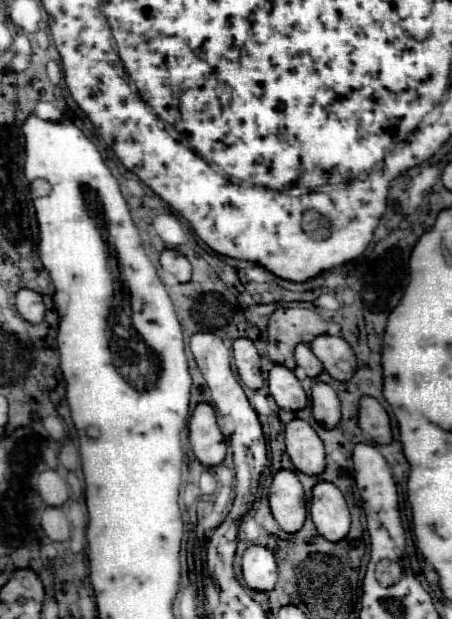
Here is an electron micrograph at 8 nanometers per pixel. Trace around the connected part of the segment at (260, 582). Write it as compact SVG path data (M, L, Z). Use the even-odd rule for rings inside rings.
M248 546L242 556L242 576L248 588L270 592L278 578L274 554L262 546Z

